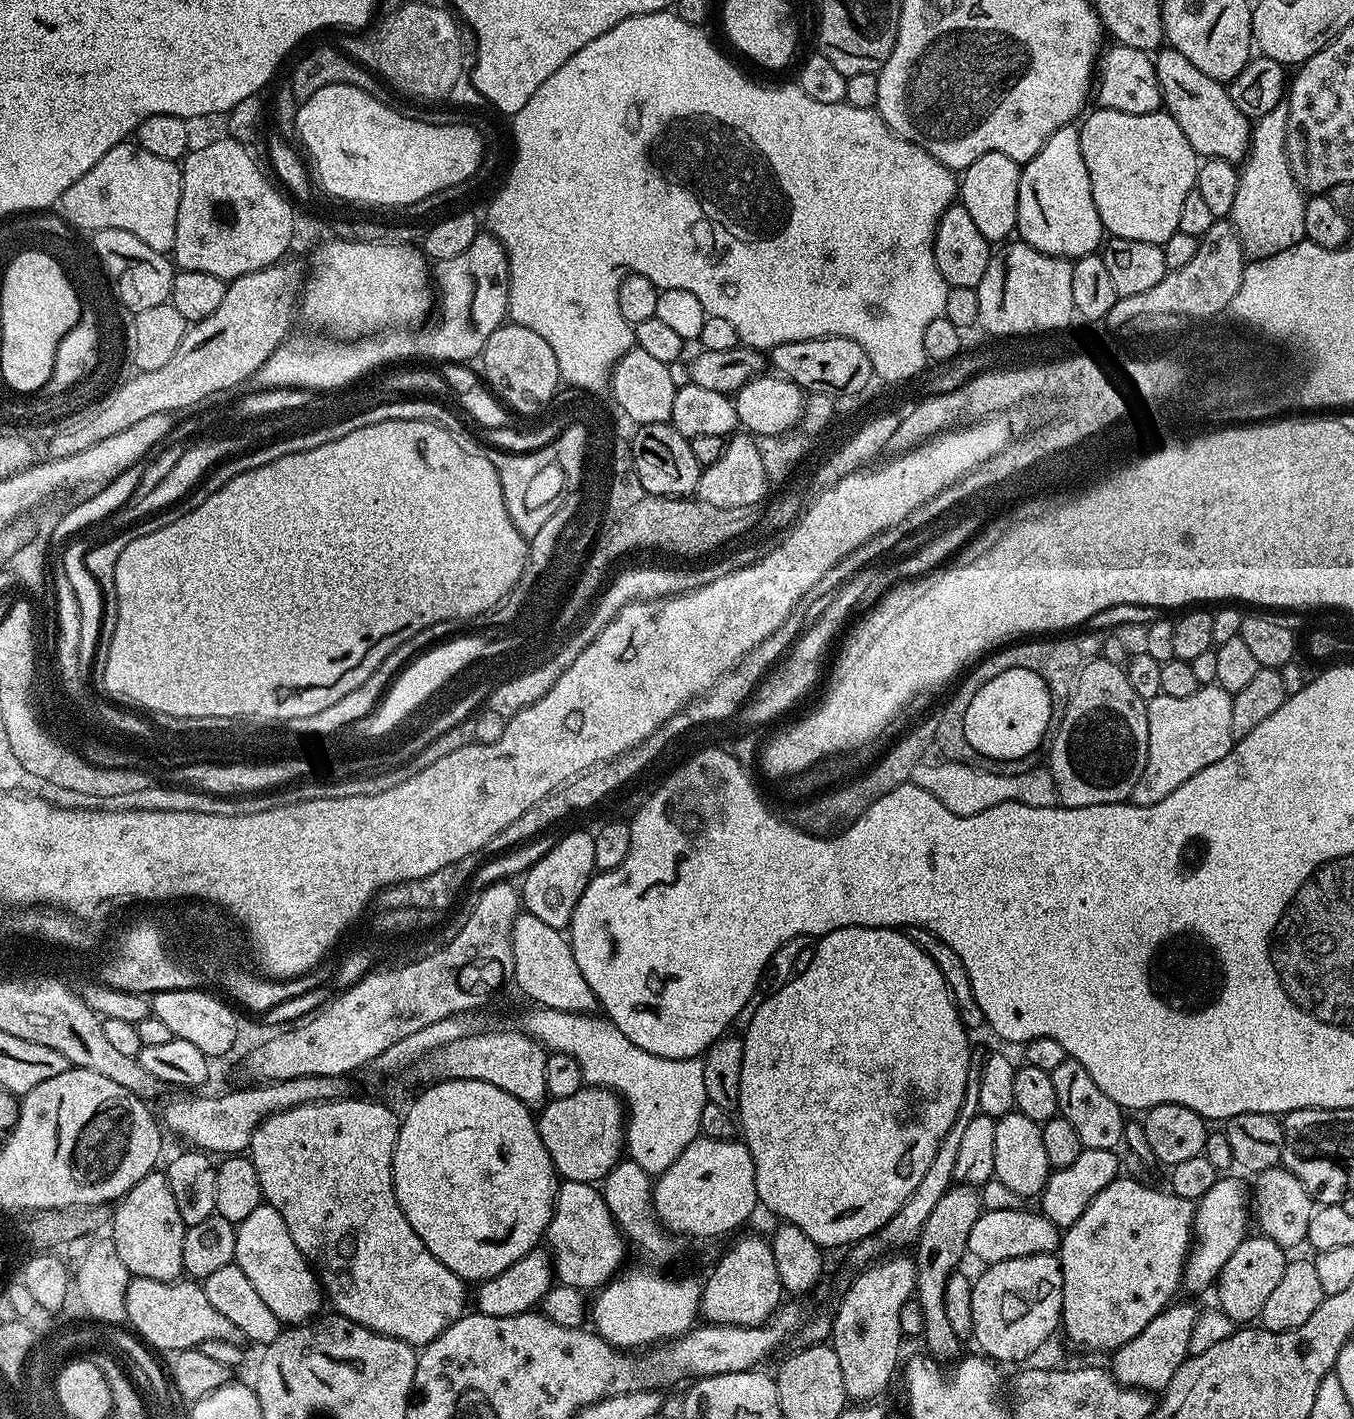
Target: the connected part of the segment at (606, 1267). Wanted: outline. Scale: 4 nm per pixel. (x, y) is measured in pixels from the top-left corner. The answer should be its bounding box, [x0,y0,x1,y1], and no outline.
[546,1180,626,1290]

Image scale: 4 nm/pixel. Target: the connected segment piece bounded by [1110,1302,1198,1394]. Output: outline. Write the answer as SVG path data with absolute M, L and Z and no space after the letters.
M1173 1302L1164 1311L1159 1312L1142 1330L1142 1334L1134 1334L1130 1342L1111 1353L1110 1371L1119 1384L1128 1388L1138 1388L1149 1394L1163 1393L1164 1387L1178 1374L1178 1366L1190 1355L1190 1334L1194 1330L1194 1322L1198 1315L1198 1308L1192 1304Z

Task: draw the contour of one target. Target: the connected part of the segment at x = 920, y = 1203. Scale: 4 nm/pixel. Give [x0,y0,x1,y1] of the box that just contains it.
[847,1050,986,1270]

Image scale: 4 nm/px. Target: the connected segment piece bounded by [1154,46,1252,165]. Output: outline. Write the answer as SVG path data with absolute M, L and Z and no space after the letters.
M1164 46L1155 53L1156 73L1164 95L1163 107L1169 116L1182 126L1186 142L1200 158L1222 158L1239 165L1248 155L1248 144L1252 140L1252 124L1230 98L1227 87L1221 81L1202 74L1186 54L1176 48Z

